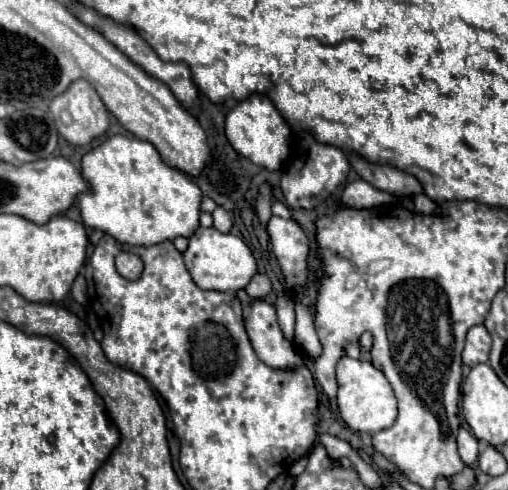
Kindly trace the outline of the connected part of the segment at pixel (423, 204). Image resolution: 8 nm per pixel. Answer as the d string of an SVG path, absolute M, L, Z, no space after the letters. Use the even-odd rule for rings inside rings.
M415 194L415 196L411 196L411 200L415 204L415 210L421 212L421 214L433 214L433 212L439 210L437 204L429 196L425 196L425 194Z

